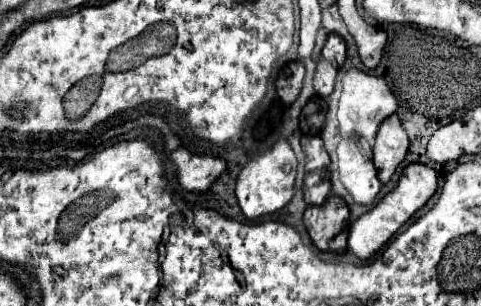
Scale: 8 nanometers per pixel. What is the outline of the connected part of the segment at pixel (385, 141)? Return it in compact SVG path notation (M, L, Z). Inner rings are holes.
M391 114L379 126L375 144L373 144L373 164L377 168L377 176L383 184L389 182L395 168L401 164L409 148L407 132L403 130L397 114Z

